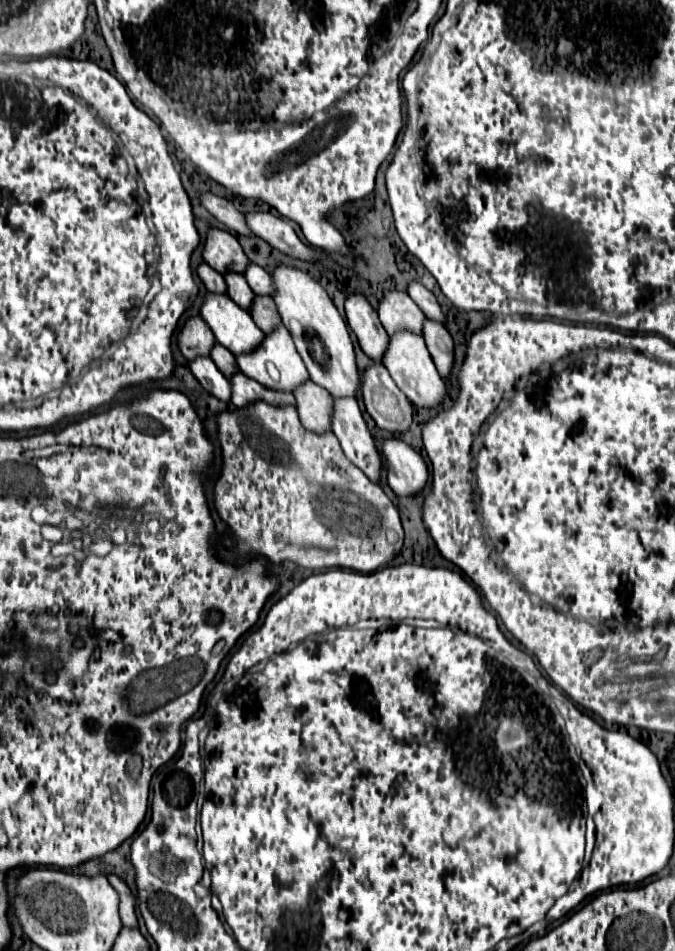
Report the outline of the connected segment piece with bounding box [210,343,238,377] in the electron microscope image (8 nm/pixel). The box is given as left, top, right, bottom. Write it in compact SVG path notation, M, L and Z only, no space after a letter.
M216 343L216 345L212 347L212 351L210 351L210 359L216 363L216 367L218 367L226 377L232 375L232 371L238 371L236 361L232 359L232 353L230 353L226 347L222 347L220 343Z

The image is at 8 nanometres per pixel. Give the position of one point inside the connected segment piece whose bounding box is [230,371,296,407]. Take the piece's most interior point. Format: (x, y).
(244, 389)

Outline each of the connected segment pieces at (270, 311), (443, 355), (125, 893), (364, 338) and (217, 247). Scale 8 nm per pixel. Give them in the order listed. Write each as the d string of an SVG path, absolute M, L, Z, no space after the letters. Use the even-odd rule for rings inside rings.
M256 295L248 313L262 331L272 331L272 323L280 323L280 315L274 315L274 303L266 295Z
M432 319L424 321L422 333L424 333L426 347L434 359L434 365L436 365L438 373L442 375L442 379L446 381L450 375L450 369L452 369L452 361L454 361L452 337L438 321L432 321Z
M108 875L108 881L110 885L116 889L118 897L120 897L120 919L126 927L138 927L138 921L136 921L136 897L134 893L128 889L128 885L116 877L116 875Z
M350 293L344 301L344 309L346 321L356 333L362 351L370 359L380 361L384 355L384 347L388 345L388 333L384 331L374 307L366 301L362 293Z
M216 227L206 233L202 257L218 273L240 273L244 271L244 263L248 263L238 239Z

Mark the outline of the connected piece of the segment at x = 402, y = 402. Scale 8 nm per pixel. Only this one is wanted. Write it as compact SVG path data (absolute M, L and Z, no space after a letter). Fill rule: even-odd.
M374 363L362 373L360 391L366 411L378 427L390 433L404 433L410 427L412 403L396 387L384 365Z

